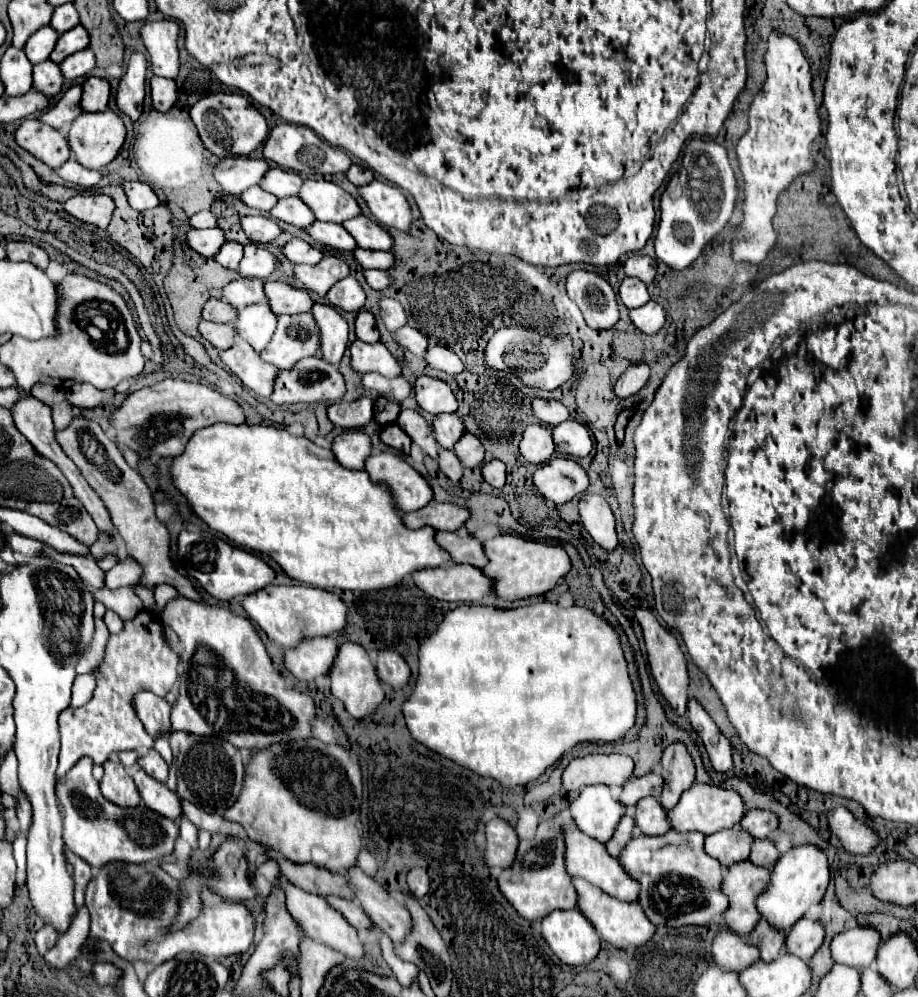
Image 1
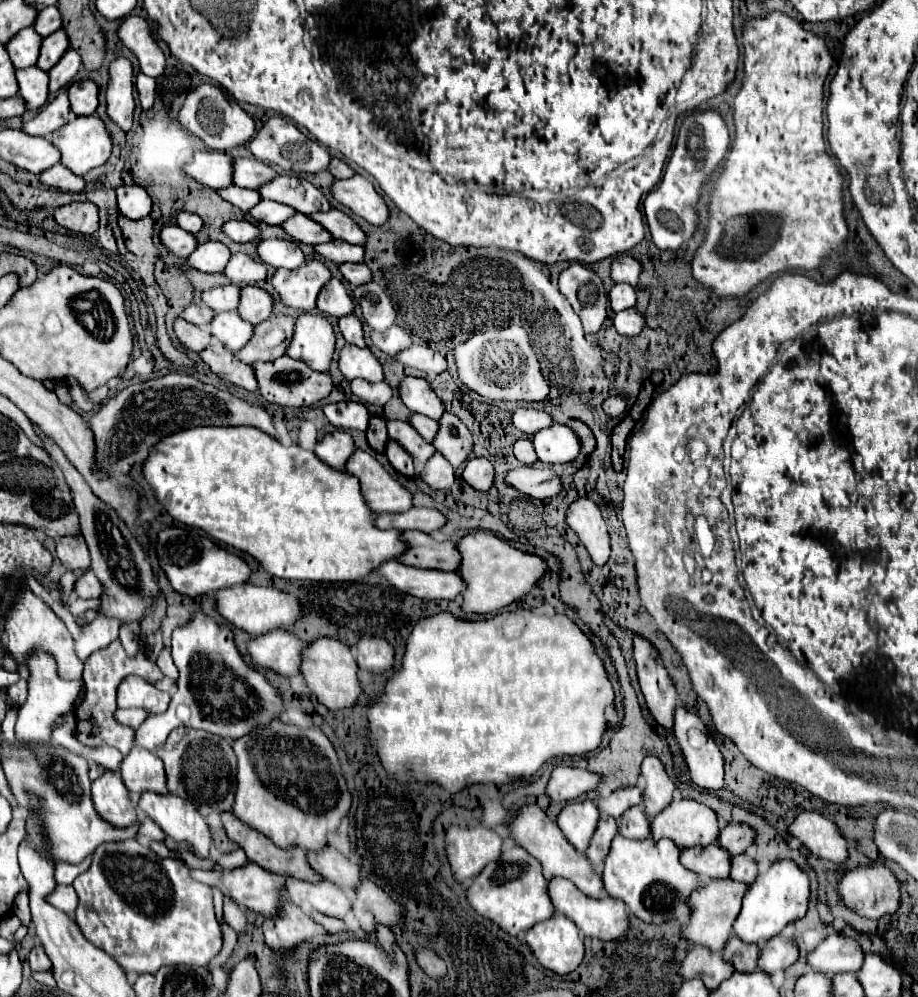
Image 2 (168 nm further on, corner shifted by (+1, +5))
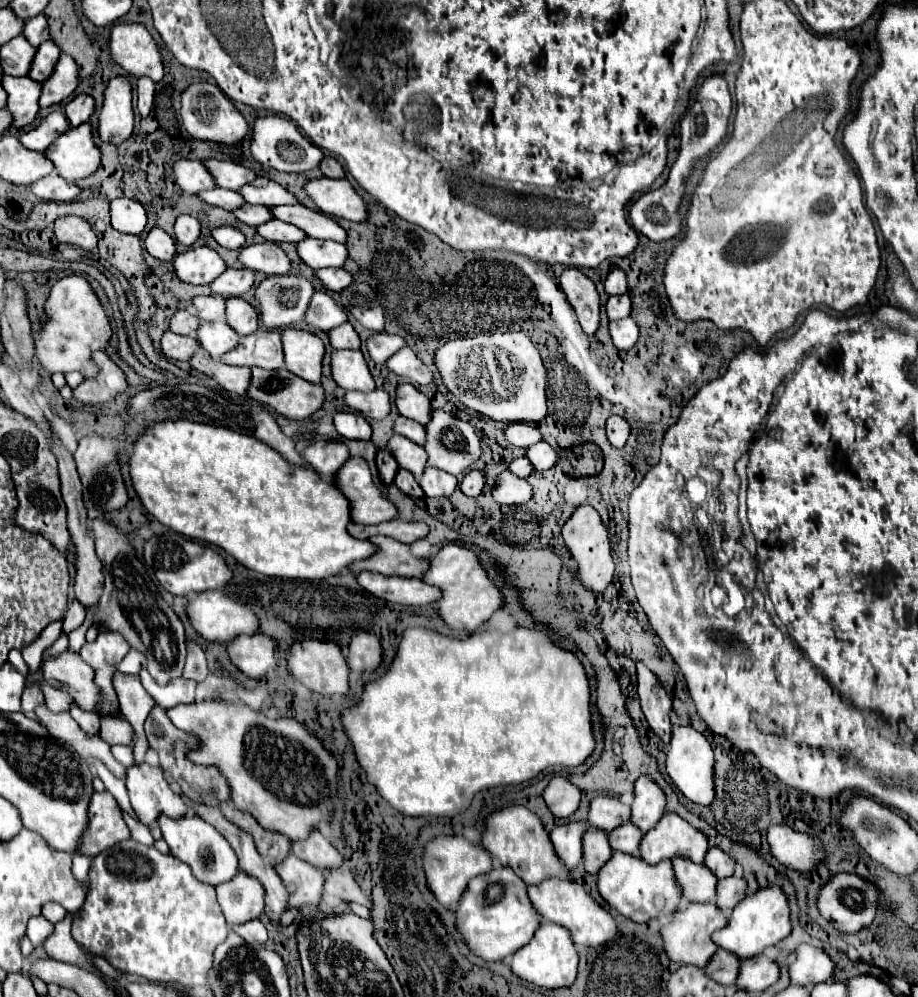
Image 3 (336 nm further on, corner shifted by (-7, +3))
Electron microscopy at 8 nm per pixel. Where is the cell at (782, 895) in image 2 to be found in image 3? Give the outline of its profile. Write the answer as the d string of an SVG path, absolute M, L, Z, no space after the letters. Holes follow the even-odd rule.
M766 887L756 891L752 897L742 899L734 909L732 915L728 917L728 923L724 929L714 933L714 945L720 949L734 953L738 959L748 959L754 955L760 955L766 947L776 945L784 937L788 937L792 931L790 925L790 911L788 911L788 901L782 893L780 887Z

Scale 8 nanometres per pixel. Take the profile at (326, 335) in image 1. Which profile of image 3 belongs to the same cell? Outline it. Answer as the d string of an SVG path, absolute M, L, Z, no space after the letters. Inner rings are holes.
M284 329L282 331L282 347L286 369L296 377L304 377L310 383L318 383L322 375L322 355L324 343L300 329Z

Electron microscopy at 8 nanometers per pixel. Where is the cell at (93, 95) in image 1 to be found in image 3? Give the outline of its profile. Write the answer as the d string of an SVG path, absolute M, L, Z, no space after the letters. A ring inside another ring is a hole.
M78 95L74 97L68 105L66 105L66 119L72 127L78 127L82 123L86 123L94 111L94 99L90 95Z

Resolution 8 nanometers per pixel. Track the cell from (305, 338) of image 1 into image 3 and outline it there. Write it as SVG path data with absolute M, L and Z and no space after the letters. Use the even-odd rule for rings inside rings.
M256 331L238 341L238 345L222 355L222 361L238 367L262 367L262 369L282 369L284 353L280 331ZM258 363L258 365L248 365Z

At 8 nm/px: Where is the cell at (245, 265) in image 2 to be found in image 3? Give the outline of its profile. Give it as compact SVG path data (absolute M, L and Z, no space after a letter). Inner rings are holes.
M226 269L220 277L210 283L210 289L228 299L228 297L242 297L254 285L254 273L248 269Z

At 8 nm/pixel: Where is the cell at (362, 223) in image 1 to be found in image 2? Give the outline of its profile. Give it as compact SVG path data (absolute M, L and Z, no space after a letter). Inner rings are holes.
M332 209L328 213L314 213L310 215L314 221L318 221L322 227L326 227L334 239L342 239L348 243L356 243L356 245L366 245L366 233L362 231L362 227L348 217L344 211Z

